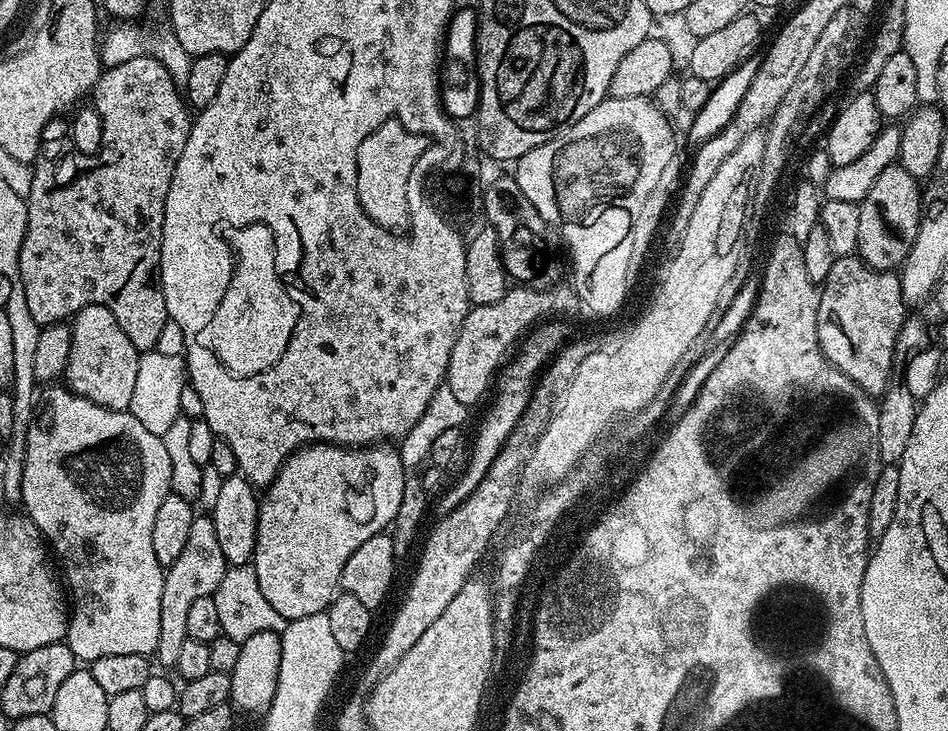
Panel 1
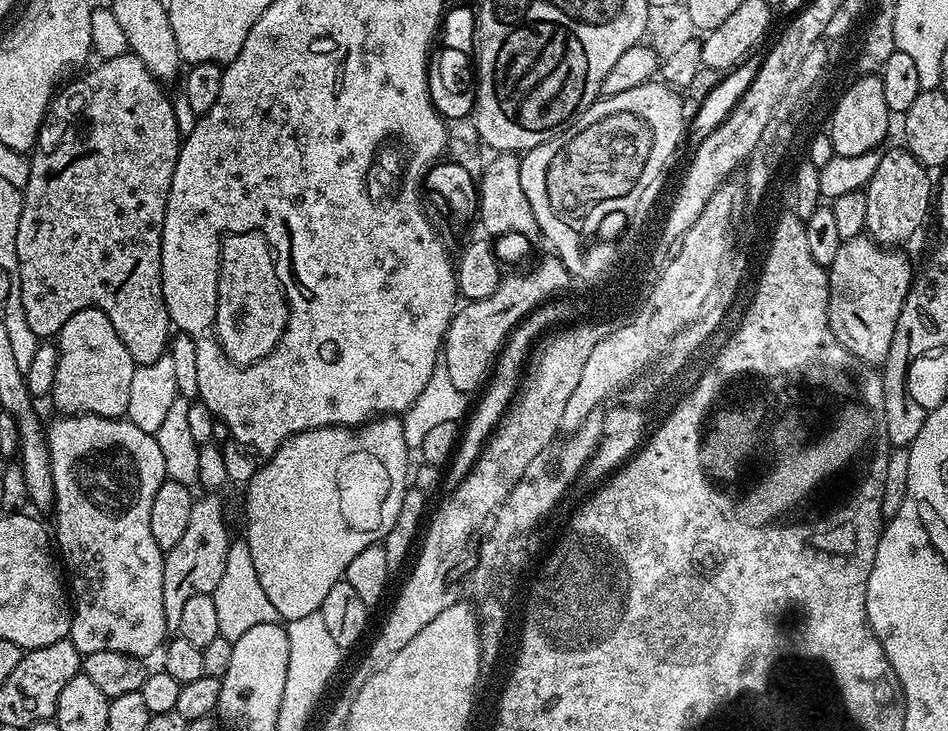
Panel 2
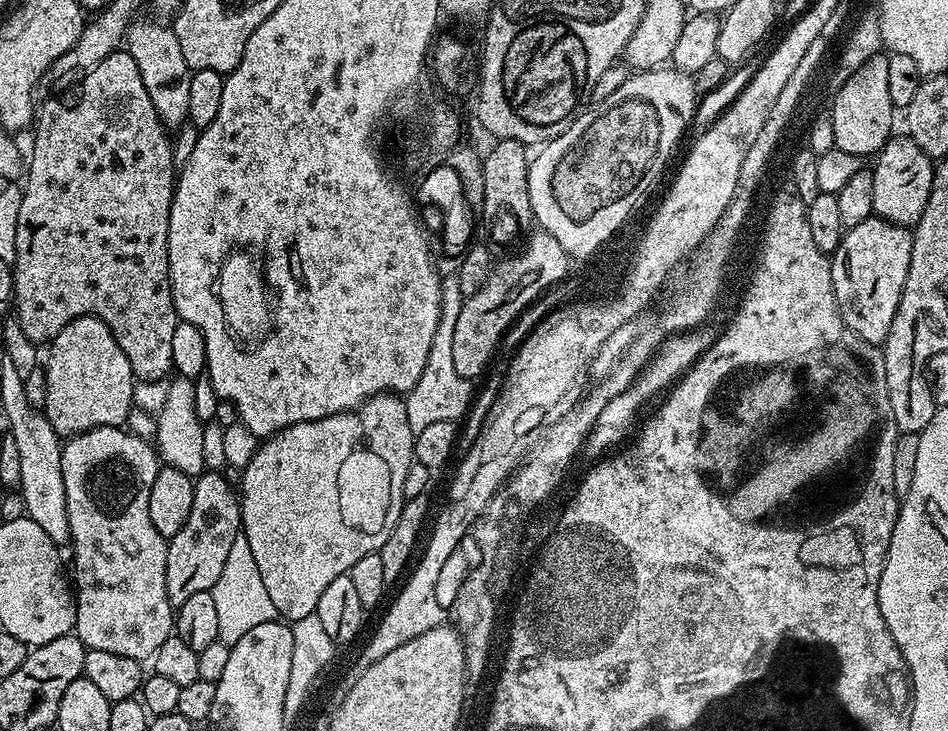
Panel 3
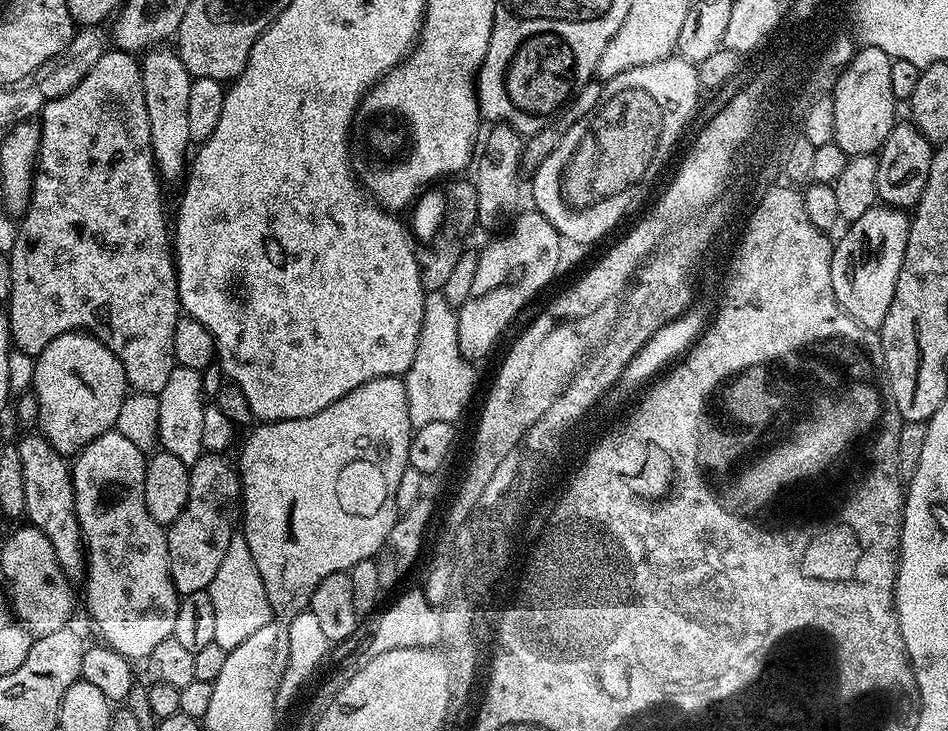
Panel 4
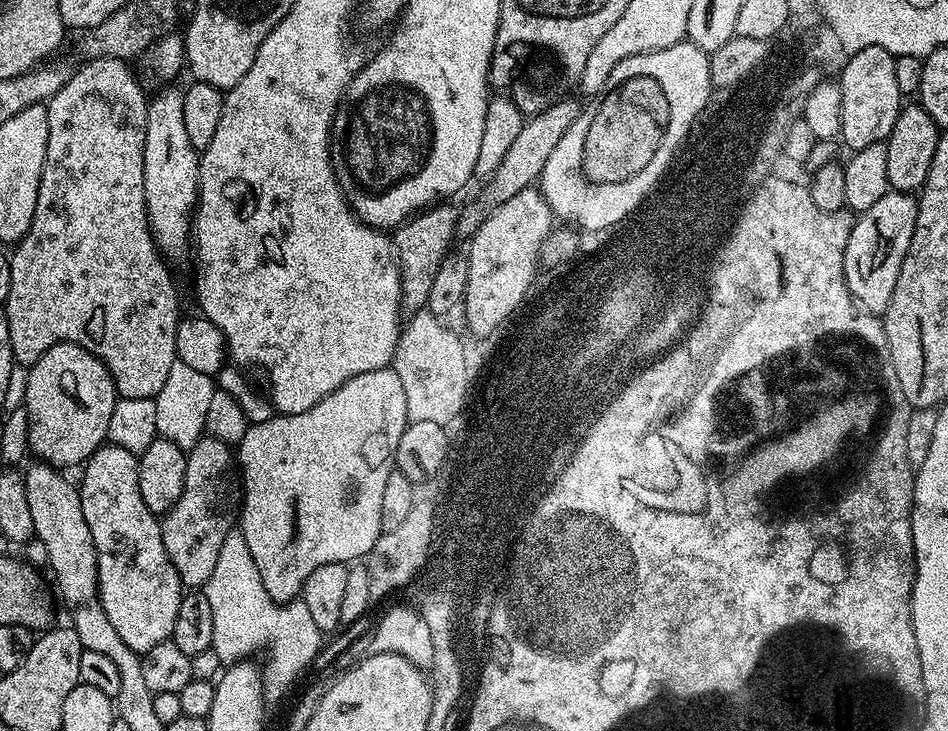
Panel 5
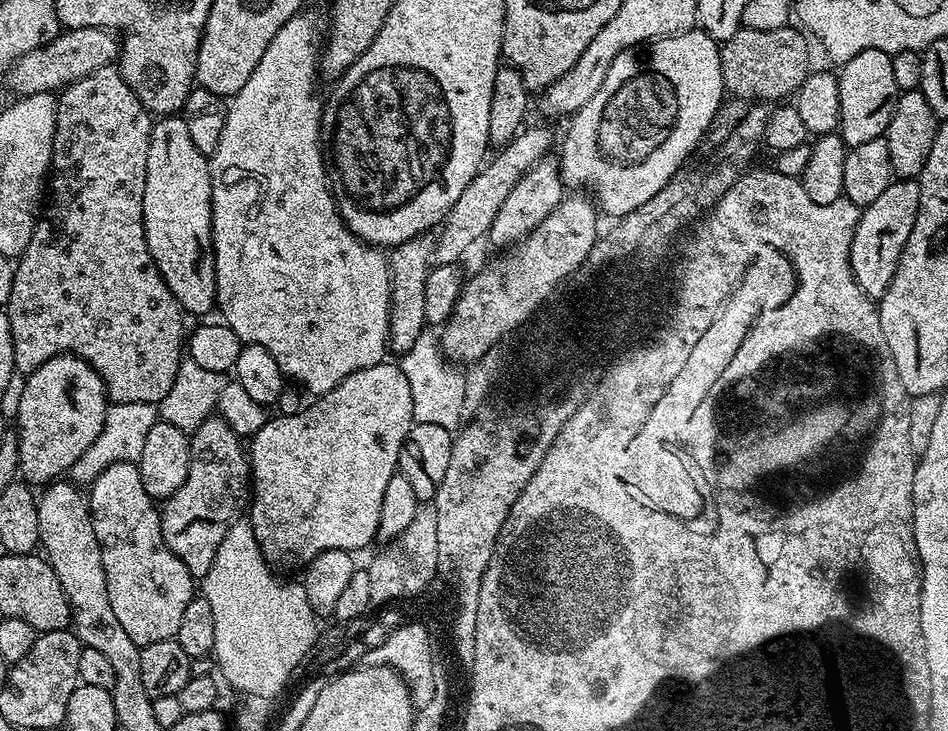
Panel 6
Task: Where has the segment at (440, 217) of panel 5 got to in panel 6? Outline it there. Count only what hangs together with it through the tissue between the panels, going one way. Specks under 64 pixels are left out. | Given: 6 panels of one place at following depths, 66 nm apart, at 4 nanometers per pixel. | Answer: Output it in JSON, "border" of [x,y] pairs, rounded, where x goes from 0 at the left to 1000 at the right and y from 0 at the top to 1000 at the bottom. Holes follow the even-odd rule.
{"border":[[[448,320],[419,334],[408,346],[411,375],[408,475],[412,480],[415,476],[418,484],[432,479],[442,460],[449,454],[449,380],[453,369],[458,365],[456,345],[459,339],[459,327]]]}

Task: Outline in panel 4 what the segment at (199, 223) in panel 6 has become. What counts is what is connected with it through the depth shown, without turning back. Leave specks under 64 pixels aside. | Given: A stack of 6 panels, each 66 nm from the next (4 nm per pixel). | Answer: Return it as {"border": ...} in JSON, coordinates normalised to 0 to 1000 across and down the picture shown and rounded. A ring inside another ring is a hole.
{"border":[[[166,63],[151,78],[148,105],[152,119],[154,150],[158,156],[158,189],[160,209],[165,218],[165,234],[174,248],[189,248],[195,239],[203,197],[198,170],[198,135],[200,112],[205,105],[196,96],[196,90],[192,90],[189,74],[177,63]]]}

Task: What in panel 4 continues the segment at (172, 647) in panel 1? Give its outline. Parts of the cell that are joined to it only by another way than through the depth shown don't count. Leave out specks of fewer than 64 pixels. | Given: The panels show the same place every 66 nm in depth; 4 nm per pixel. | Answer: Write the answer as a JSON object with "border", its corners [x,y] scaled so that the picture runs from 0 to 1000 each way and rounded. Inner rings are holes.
{"border":[[[214,621],[199,639],[200,681],[192,703],[188,703],[186,713],[175,722],[179,785],[191,815],[219,808],[222,796],[226,796],[226,785],[230,785],[230,774],[234,774],[234,763],[238,763],[238,747],[243,747],[243,736],[251,726],[251,713],[255,706],[253,647],[236,628],[232,621]]]}

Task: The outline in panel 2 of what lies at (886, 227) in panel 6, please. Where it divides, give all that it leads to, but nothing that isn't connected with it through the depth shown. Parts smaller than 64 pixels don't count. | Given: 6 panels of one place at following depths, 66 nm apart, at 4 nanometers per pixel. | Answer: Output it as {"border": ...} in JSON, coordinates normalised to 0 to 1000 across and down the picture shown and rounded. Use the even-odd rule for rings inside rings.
{"border":[[[908,320],[889,330],[880,358],[872,367],[874,446],[883,460],[884,468],[892,479],[897,479],[897,484],[921,501],[931,499],[935,484],[939,484],[939,468],[943,468],[943,446],[947,446],[947,430],[951,430],[956,402],[964,382],[961,358],[949,345],[953,343],[925,334],[919,323]]]}

